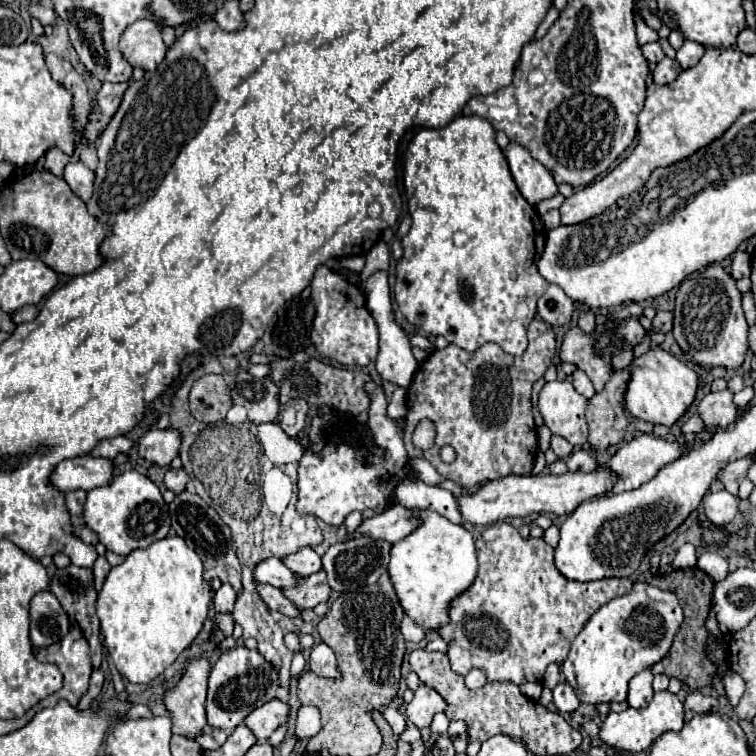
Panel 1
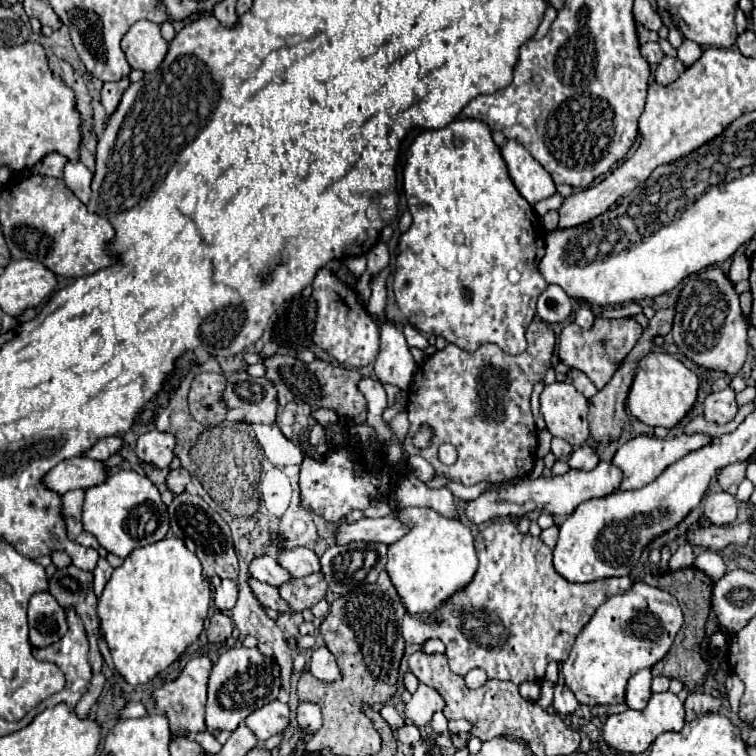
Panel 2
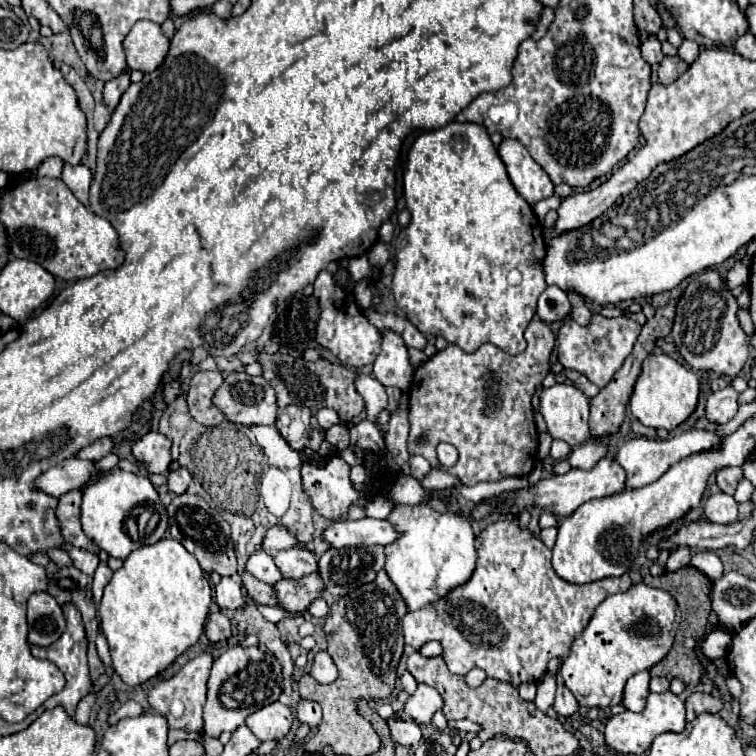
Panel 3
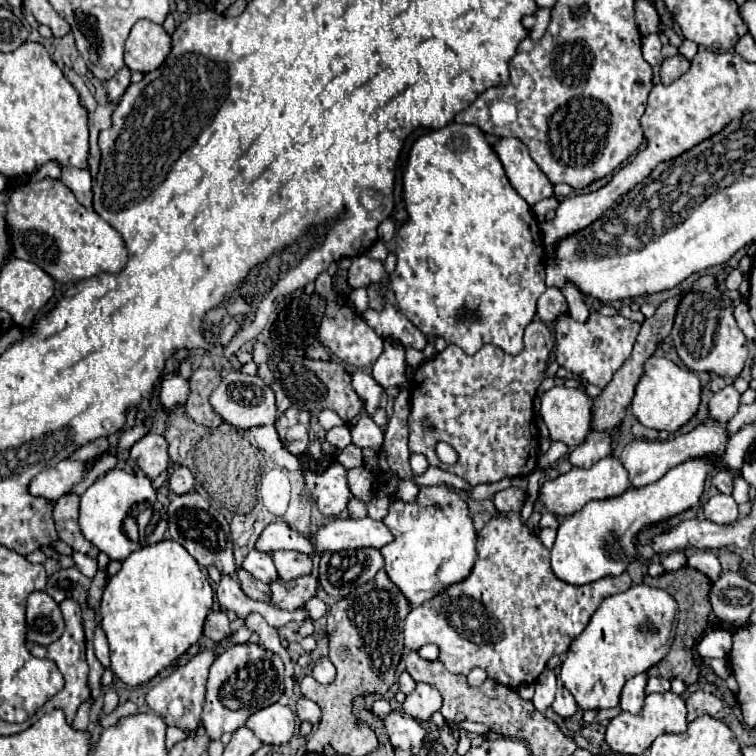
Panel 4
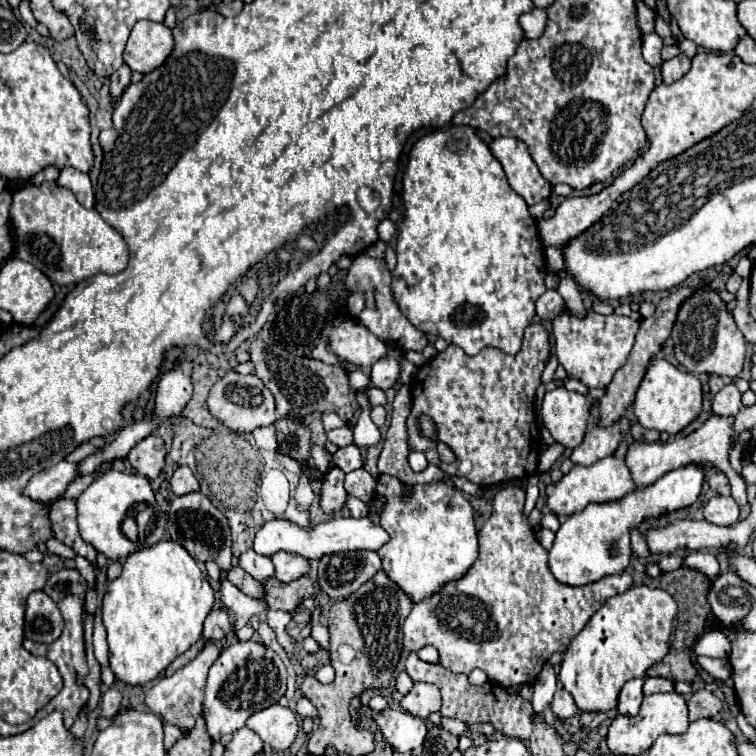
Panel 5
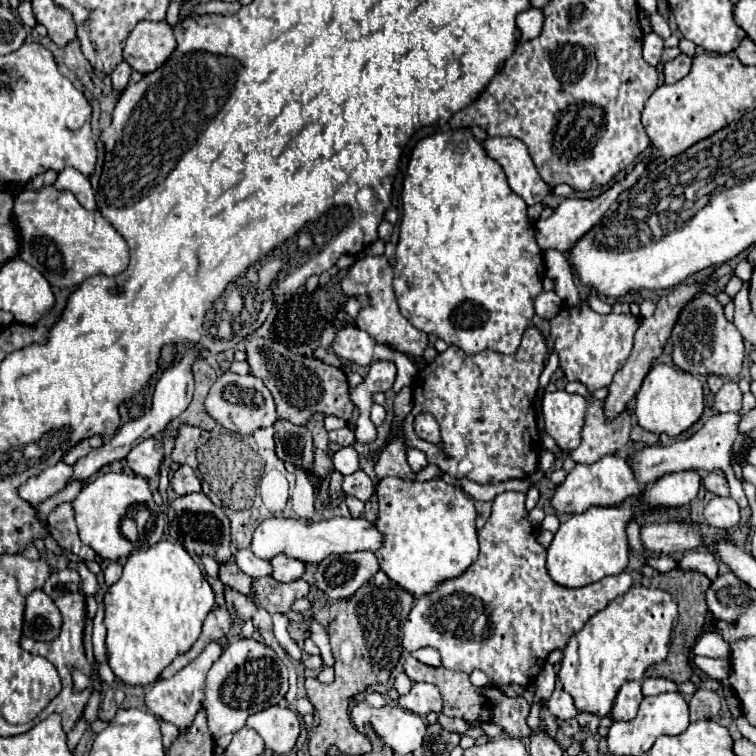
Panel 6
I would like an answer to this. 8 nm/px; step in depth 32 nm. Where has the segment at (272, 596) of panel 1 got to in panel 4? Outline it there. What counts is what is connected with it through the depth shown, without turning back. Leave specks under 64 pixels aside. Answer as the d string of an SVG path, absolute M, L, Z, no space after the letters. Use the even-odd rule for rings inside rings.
M238 568L232 576L236 578L236 582L240 584L240 588L242 588L242 592L244 592L246 596L250 596L252 600L268 602L268 584L252 578L252 576L250 576L246 570L242 570L242 568Z

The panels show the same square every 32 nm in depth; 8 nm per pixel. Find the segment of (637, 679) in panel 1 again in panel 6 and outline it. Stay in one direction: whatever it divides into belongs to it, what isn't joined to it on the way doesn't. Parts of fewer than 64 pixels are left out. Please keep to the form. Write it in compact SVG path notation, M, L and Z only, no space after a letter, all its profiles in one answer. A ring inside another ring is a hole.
M628 682L628 684L624 684L620 688L620 692L618 692L616 700L614 700L614 708L610 712L612 722L616 722L616 720L624 720L624 722L634 720L642 698L644 696L640 692L640 682Z

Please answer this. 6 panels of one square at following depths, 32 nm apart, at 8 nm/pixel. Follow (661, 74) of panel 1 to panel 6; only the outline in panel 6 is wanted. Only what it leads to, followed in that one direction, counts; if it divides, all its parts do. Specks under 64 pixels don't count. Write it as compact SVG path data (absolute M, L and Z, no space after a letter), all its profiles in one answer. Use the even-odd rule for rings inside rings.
M680 54L678 58L670 60L664 64L664 78L666 78L666 84L676 84L678 80L682 80L692 68L692 58L686 56L686 54Z

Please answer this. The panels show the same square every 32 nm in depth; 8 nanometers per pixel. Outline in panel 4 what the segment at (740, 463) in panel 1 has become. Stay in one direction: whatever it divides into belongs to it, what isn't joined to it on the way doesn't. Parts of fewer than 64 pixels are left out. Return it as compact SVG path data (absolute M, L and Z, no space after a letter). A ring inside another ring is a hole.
M716 470L712 476L712 486L722 494L732 494L732 476L726 470Z

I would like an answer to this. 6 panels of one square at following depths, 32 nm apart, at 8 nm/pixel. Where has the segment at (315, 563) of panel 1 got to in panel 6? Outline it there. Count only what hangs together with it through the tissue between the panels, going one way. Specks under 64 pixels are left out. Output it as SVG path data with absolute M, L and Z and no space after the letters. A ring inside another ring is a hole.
M284 554L274 556L274 558L270 560L270 564L272 564L272 578L274 578L276 582L294 582L294 580L298 580L298 578L304 574L304 570L306 570L304 564L300 564L298 560L292 560L292 558L284 556Z

